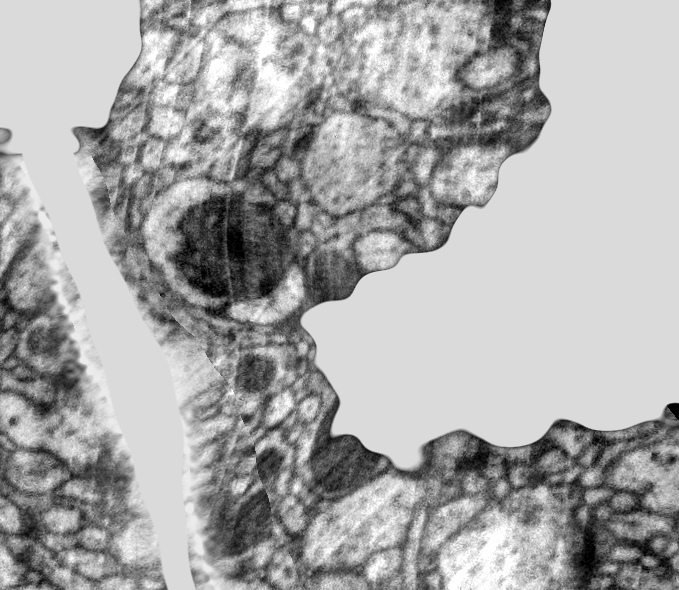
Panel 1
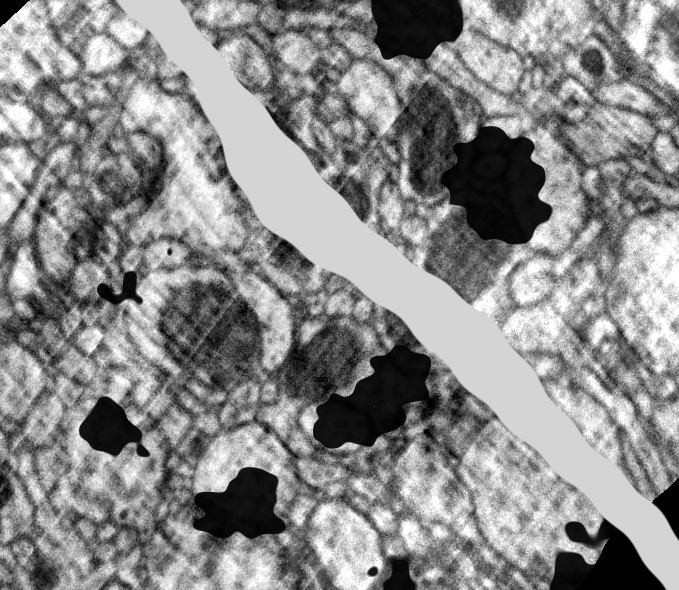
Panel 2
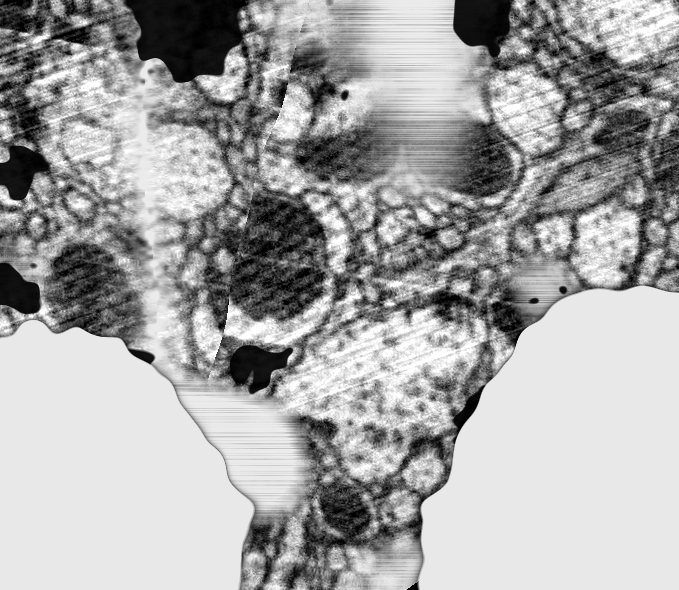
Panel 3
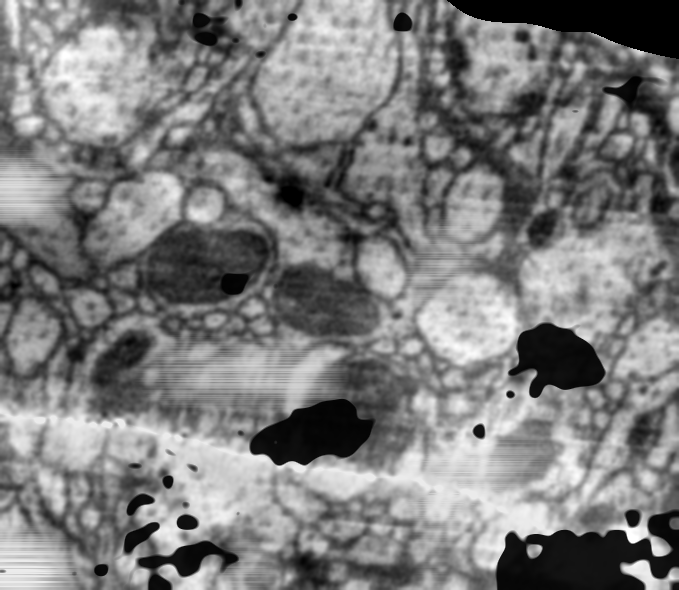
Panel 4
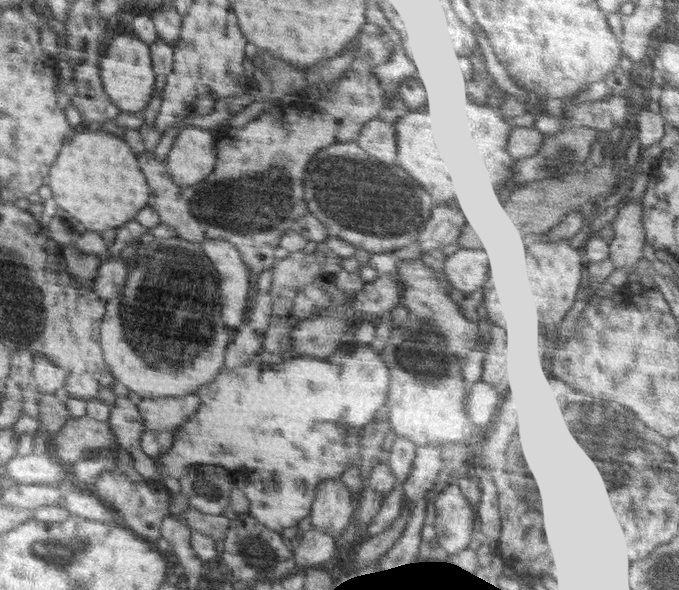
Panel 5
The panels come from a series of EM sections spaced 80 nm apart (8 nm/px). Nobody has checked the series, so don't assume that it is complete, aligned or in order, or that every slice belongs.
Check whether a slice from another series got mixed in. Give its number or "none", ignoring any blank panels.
none

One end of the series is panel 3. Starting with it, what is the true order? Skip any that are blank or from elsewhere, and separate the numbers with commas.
3, 5, 4, 1, 2

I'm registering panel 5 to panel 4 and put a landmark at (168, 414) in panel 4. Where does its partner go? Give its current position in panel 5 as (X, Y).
(358, 349)

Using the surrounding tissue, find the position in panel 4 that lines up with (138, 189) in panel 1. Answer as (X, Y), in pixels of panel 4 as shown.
(371, 513)

